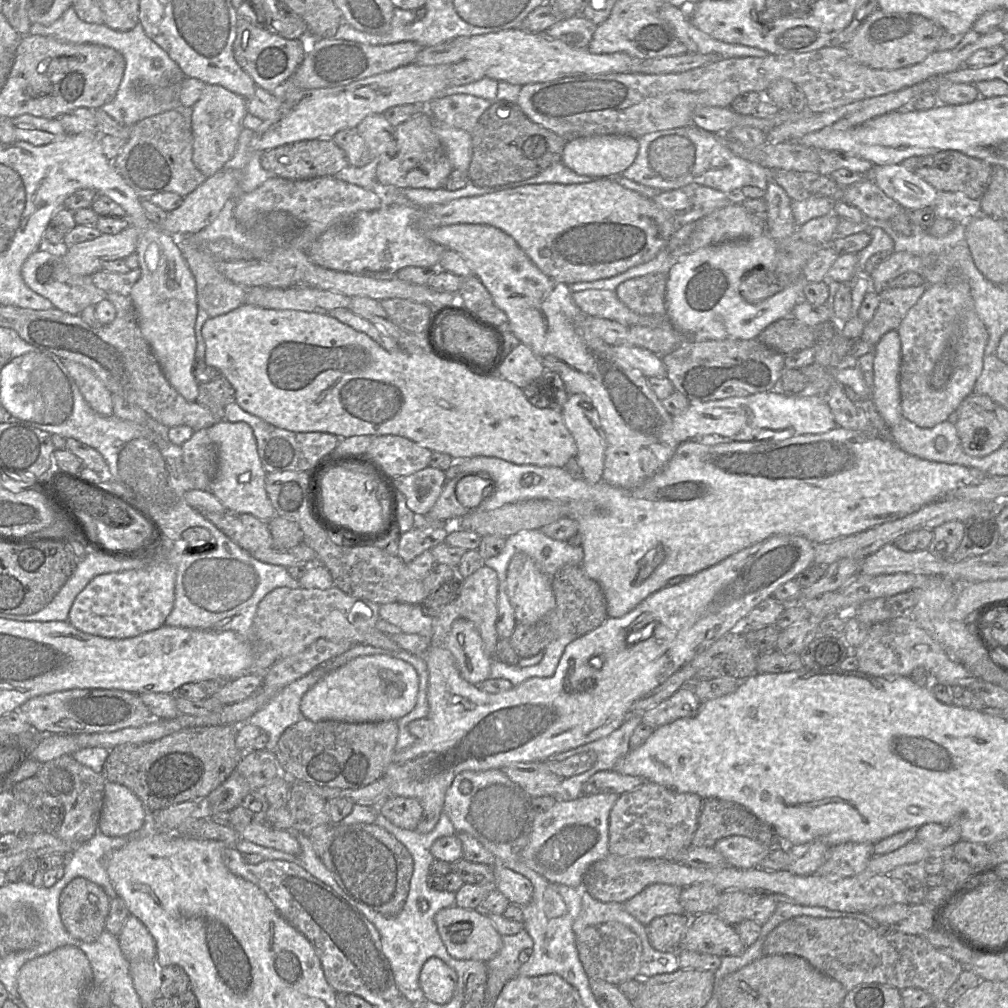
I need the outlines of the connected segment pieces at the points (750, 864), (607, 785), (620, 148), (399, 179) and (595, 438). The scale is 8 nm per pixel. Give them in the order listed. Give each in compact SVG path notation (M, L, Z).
M745 836L722 838L713 848L722 854L729 866L739 869L759 867L771 848Z
M604 770L592 775L583 786L584 795L601 793L622 794L632 791L644 784L646 780L640 776L630 776L614 770Z
M603 135L575 138L566 142L561 163L580 175L614 178L621 176L633 164L638 151L638 138L632 136Z
M427 110L395 127L391 148L378 159L376 176L385 187L438 189L444 187L452 170L452 164L435 133L434 119Z
M570 394L561 411L577 445L583 479L590 484L603 481L606 440L598 412L584 394Z

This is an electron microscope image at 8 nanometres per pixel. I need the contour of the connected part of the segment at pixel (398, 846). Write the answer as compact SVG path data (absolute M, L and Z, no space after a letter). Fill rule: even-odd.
M329 822L312 829L307 837L351 904L359 902L386 917L396 917L402 911L408 896L414 863L408 849L390 832L376 823L339 825Z

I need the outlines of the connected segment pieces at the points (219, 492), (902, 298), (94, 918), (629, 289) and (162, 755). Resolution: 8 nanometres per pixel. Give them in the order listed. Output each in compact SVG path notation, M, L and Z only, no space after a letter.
M223 419L208 427L207 433L217 451L217 471L210 491L231 513L250 514L265 522L274 518L276 511L265 490L267 473L261 464L250 425Z
M927 284L918 287L884 288L879 293L879 306L873 319L866 323L861 340L876 345L888 332L897 330L908 311L927 290Z
M77 877L60 894L61 921L72 937L86 943L95 942L105 930L110 901L102 887Z
M651 273L621 283L615 290L619 300L638 315L666 315L668 275Z
M240 725L194 726L142 744L122 744L109 750L102 775L106 781L121 784L130 789L148 812L157 812L183 802L208 796L236 769L243 751L236 747Z

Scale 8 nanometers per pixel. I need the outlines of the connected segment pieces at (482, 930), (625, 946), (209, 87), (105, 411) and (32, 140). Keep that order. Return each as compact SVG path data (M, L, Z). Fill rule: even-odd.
M457 906L444 908L435 915L435 923L447 952L455 959L476 960L487 963L502 948L502 936L496 930L487 913Z
M608 922L585 928L576 935L576 947L589 979L600 979L618 986L625 981L639 978L641 940L631 929L619 922Z
M207 84L200 99L192 106L193 162L207 178L226 168L233 157L247 113L246 99L215 84Z
M62 360L88 405L104 416L113 415L111 392L87 367L77 362Z
M24 114L11 119L16 141L25 141L35 146L60 141L68 133L58 119L47 119Z

